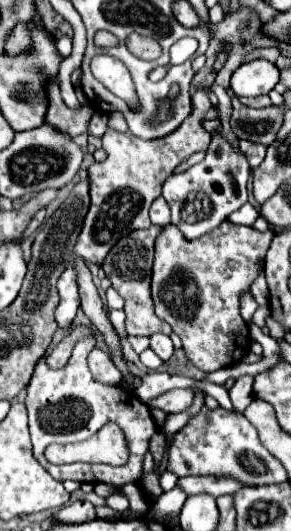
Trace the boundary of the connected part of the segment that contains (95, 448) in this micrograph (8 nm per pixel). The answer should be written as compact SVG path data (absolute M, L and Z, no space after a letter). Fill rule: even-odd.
M105 424L97 434L75 444L49 444L45 458L51 464L65 462L107 462L113 466L126 464L129 451L122 430Z

